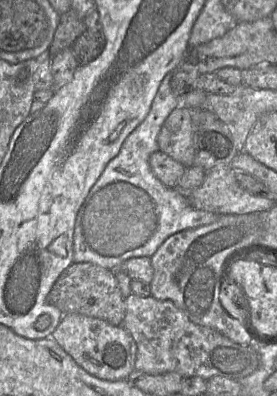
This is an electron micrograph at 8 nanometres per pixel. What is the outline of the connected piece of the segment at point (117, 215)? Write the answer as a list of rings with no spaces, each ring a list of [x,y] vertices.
[[[173,72],[165,75],[144,120],[124,140],[118,154],[105,166],[91,187],[78,210],[73,234],[73,262],[89,262],[109,270],[115,270],[133,257],[151,257],[171,235],[192,228],[208,225],[220,215],[194,208],[186,197],[164,185],[152,172],[149,157],[159,150],[157,138],[168,115],[179,106],[179,98],[171,90]]]

